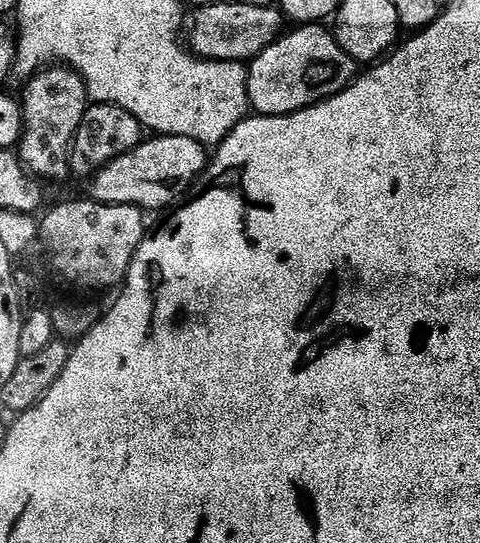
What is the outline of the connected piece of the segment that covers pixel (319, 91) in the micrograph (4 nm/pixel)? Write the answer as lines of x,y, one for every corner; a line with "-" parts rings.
321,24
300,25
291,28
285,35
271,43
259,57
249,62
246,74
248,75
248,99
250,108
255,114
263,117
283,117
289,113
299,113
310,105
318,105
340,91
349,87
356,76
356,62
345,53
336,40
333,32

